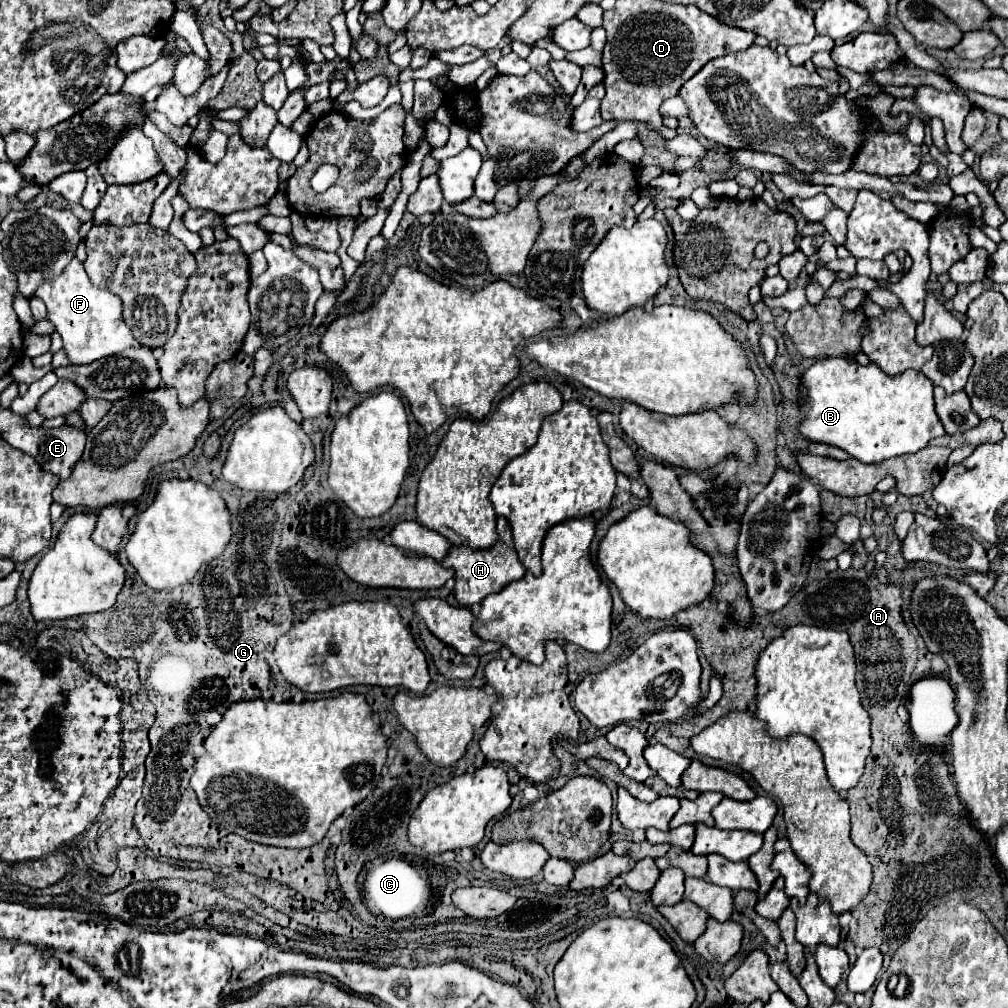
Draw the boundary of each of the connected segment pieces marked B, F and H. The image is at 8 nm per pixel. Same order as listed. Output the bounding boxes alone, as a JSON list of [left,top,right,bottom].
[[799,358,945,462],[37,258,133,364],[441,518,527,606]]

